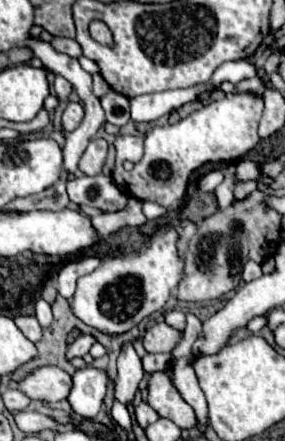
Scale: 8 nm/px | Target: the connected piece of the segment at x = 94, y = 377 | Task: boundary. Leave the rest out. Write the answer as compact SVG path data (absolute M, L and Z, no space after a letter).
M79 369L71 375L71 391L67 395L67 401L71 405L71 409L75 413L79 413L81 417L93 419L101 405L103 405L103 397L107 391L107 375L101 369Z

